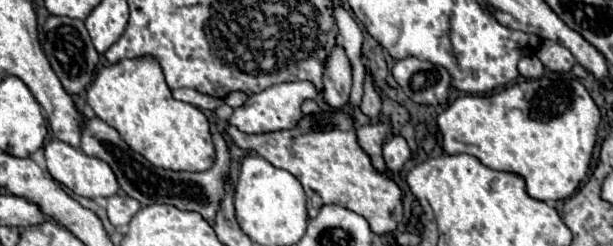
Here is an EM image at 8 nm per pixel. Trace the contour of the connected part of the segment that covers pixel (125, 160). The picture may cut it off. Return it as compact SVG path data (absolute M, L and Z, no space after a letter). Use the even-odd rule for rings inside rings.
M82 115L80 129L82 129L80 149L86 155L92 155L92 157L106 161L112 167L112 171L116 173L120 187L130 197L138 199L142 205L168 203L168 205L176 205L178 209L184 209L184 211L198 211L210 225L214 225L214 215L216 215L220 201L222 201L222 195L224 195L222 181L230 173L230 155L228 155L228 147L224 143L222 135L214 135L216 163L208 171L202 171L202 173L184 173L184 171L168 171L168 169L154 167L152 163L148 163L148 159L144 159L134 149L130 149L122 141L122 137L118 135L116 129L112 129L108 123L104 123L98 117L84 117Z

